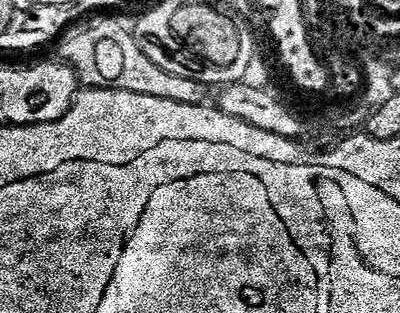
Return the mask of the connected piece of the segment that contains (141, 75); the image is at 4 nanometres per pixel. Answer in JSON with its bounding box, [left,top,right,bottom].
[55,16,210,106]

